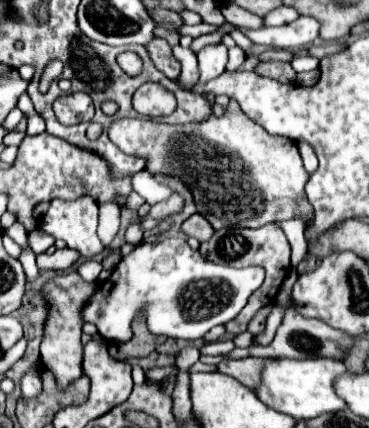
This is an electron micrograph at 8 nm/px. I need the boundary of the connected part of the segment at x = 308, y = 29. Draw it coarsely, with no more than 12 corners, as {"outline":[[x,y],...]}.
{"outline":[[300,16],[278,28],[244,32],[268,48],[300,48],[320,36],[320,22]]}

